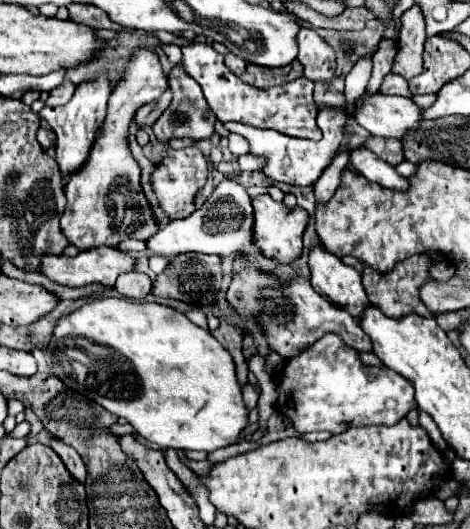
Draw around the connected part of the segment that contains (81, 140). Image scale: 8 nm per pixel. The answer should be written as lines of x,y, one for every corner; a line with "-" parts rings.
101,71
95,79
91,81
83,81
75,87
75,93
71,97
71,101
63,107
43,107
39,111
39,117
45,119
49,123
49,127
55,131
57,135
57,141
55,141
55,153
57,153
57,163
59,163
59,169
61,169
61,175
63,175
63,181
65,177
69,177
73,171
77,171
87,155
89,155
89,149
95,141
95,133
97,133
97,127
103,123
103,117
105,117
105,107
107,107
107,97
111,93
111,81
107,77
107,71

